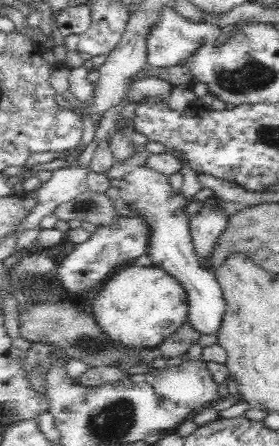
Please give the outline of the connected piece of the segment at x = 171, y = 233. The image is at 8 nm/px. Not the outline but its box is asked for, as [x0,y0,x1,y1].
[106,110,226,336]

